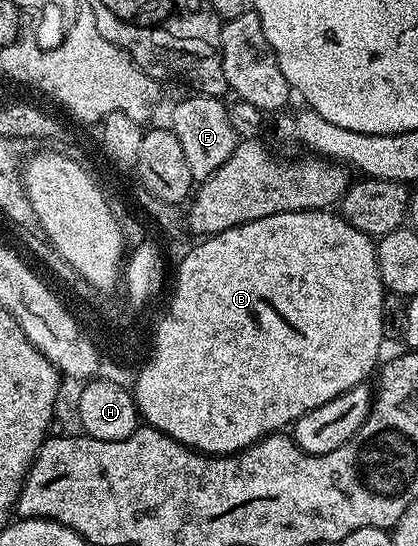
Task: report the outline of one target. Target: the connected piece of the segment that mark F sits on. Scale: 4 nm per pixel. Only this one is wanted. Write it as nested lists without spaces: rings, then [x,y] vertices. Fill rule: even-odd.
[[[188,95],[192,96],[173,106],[170,127],[178,142],[182,142],[182,154],[186,154],[186,163],[190,166],[193,181],[203,182],[212,177],[214,170],[218,170],[218,166],[222,166],[230,154],[234,154],[238,135],[232,125],[232,116],[221,97]]]

